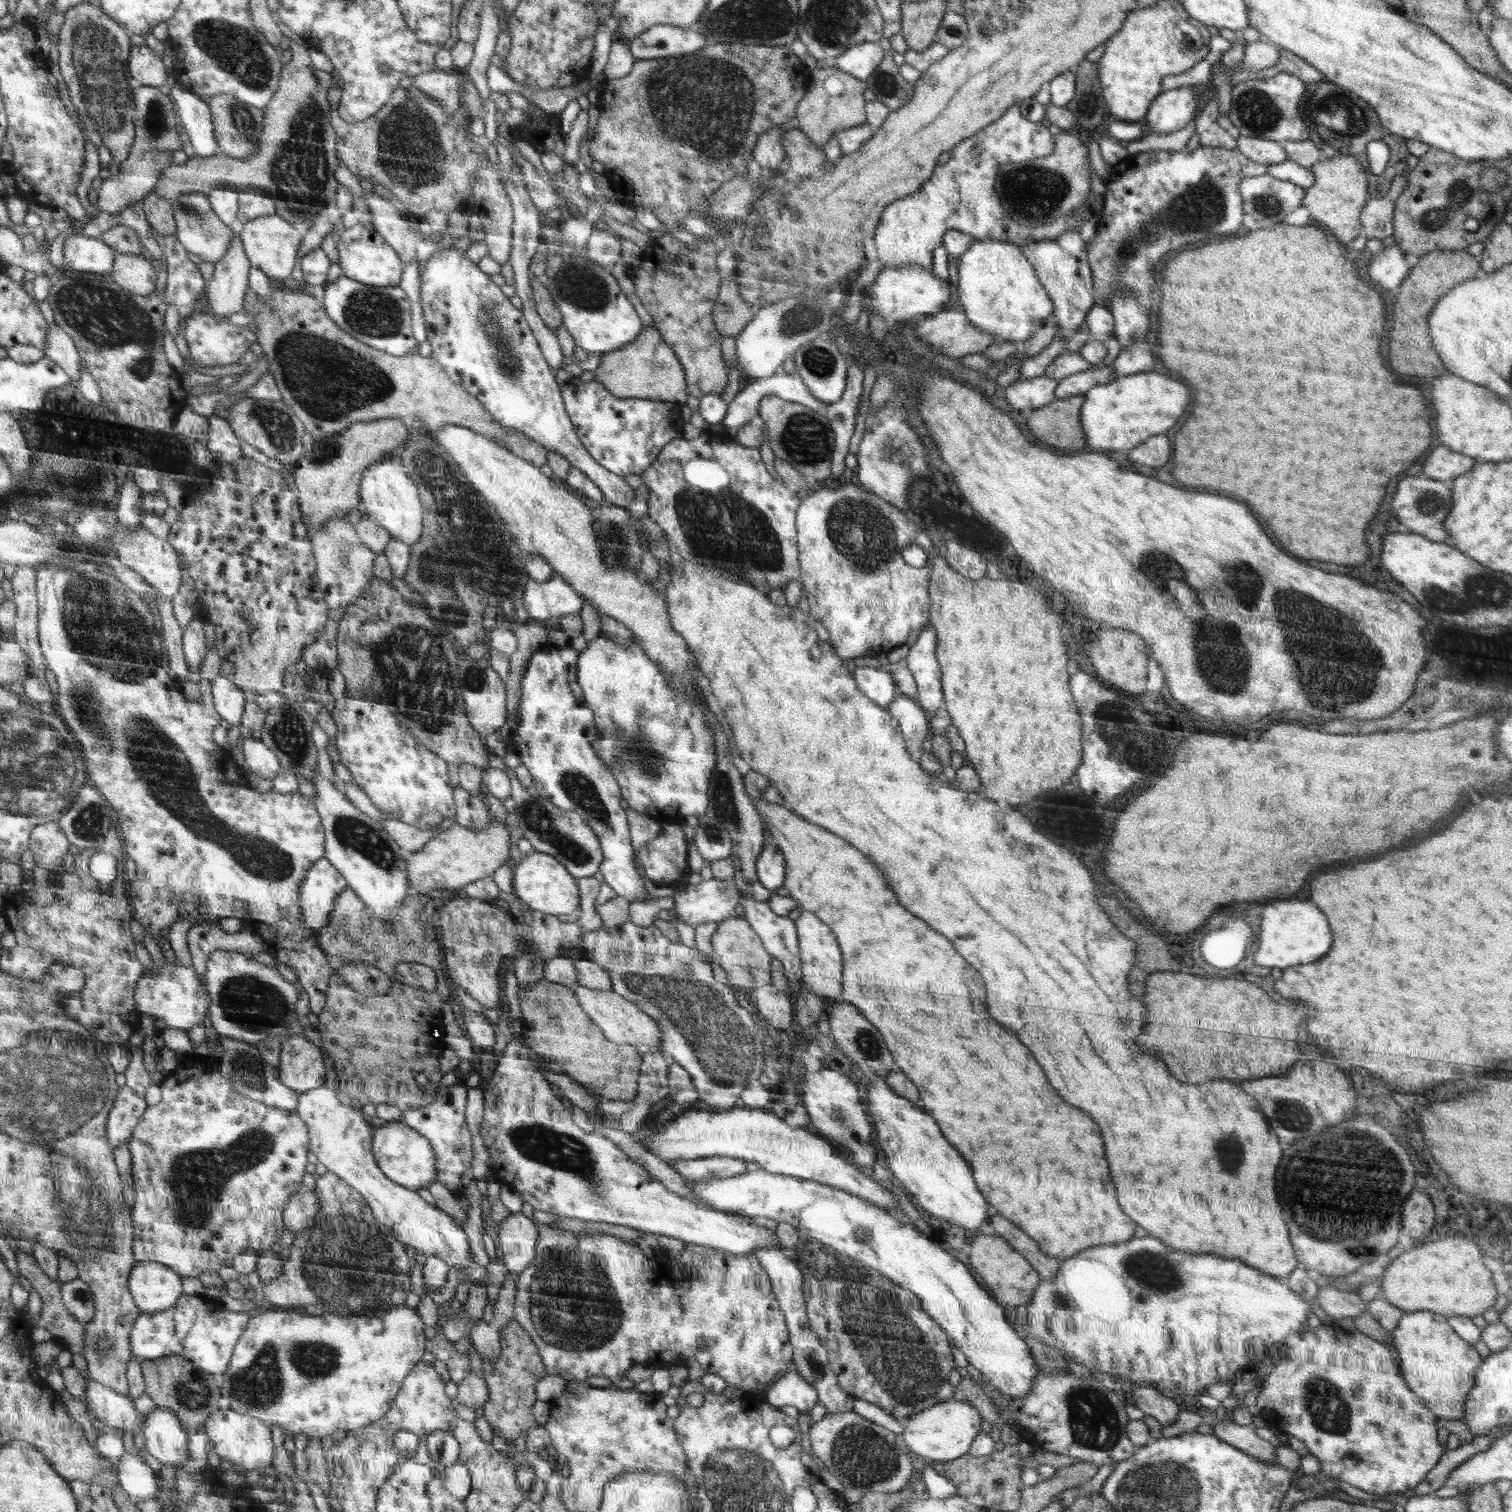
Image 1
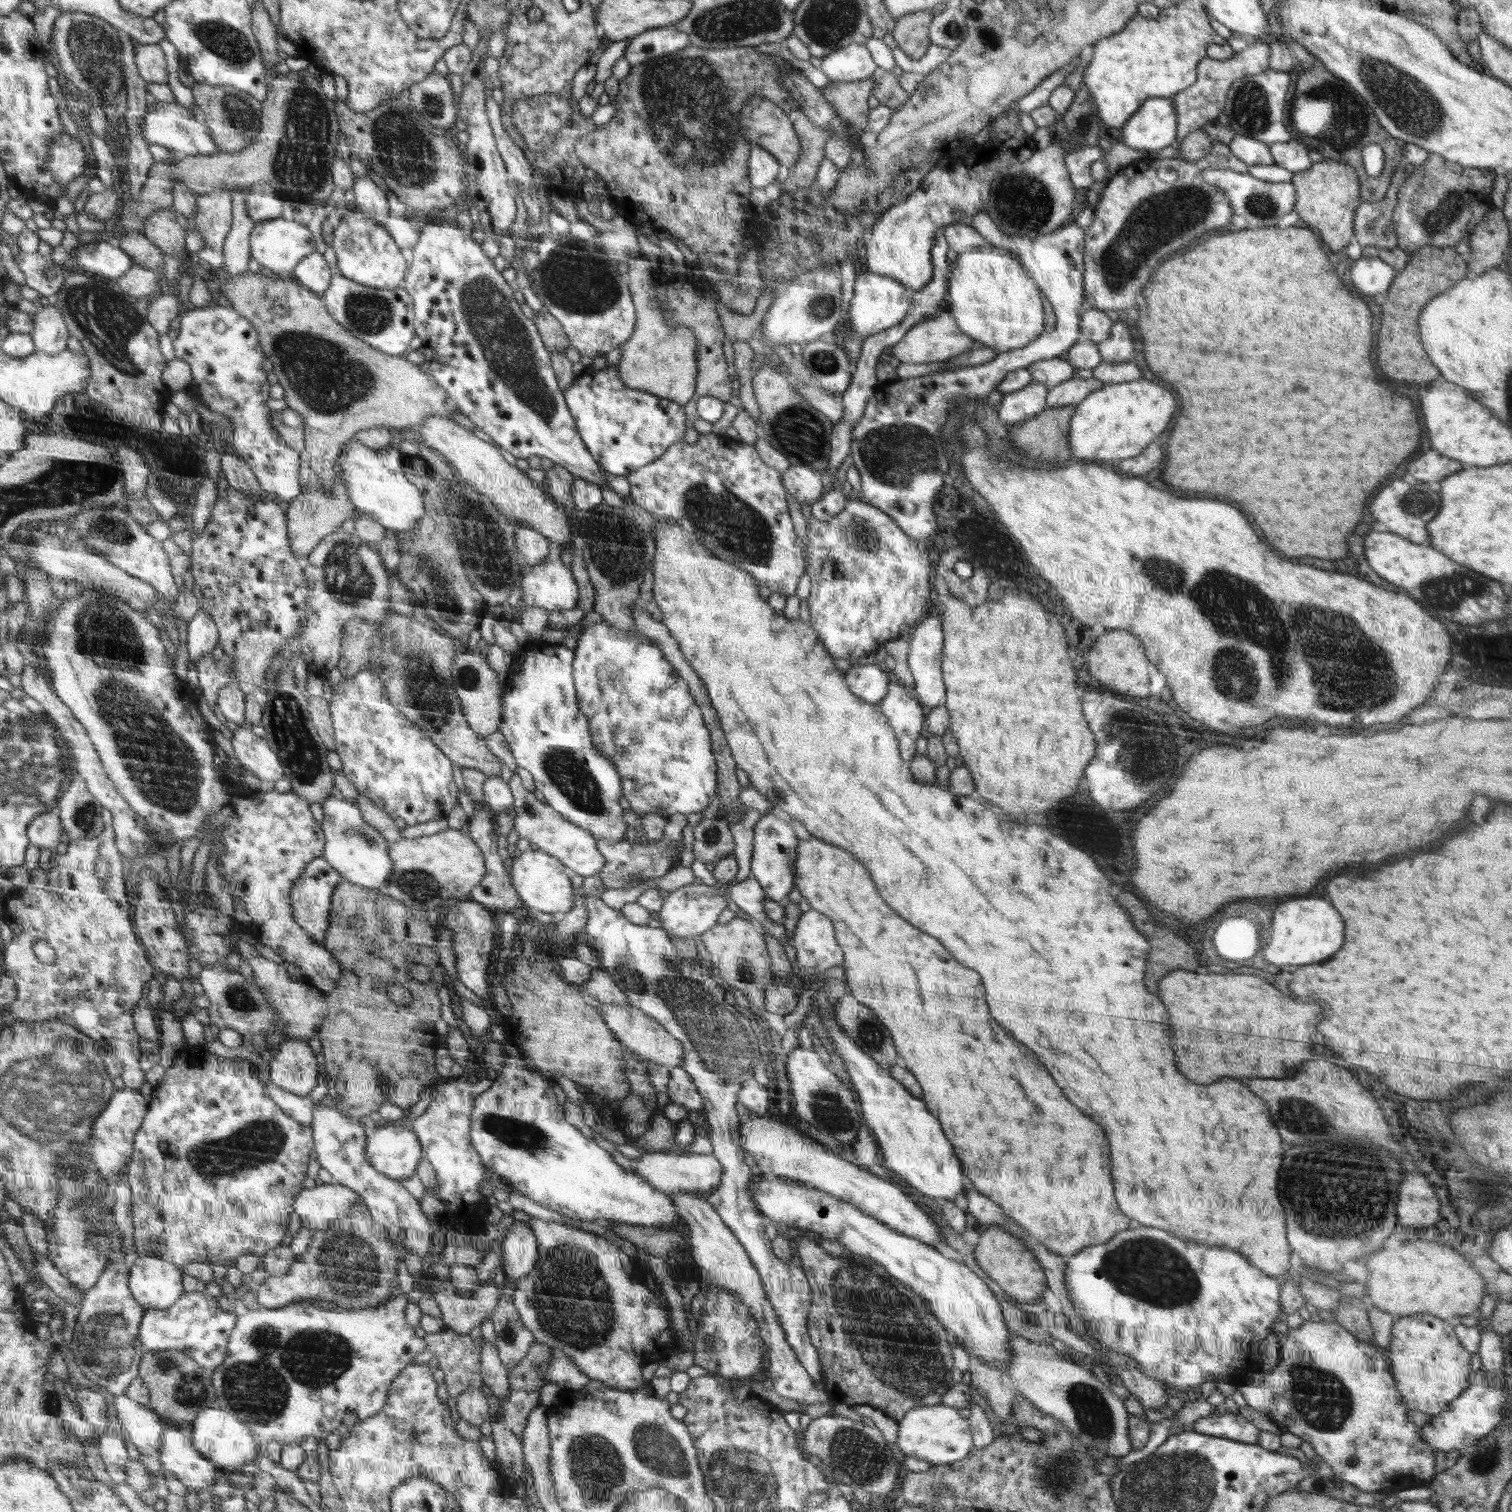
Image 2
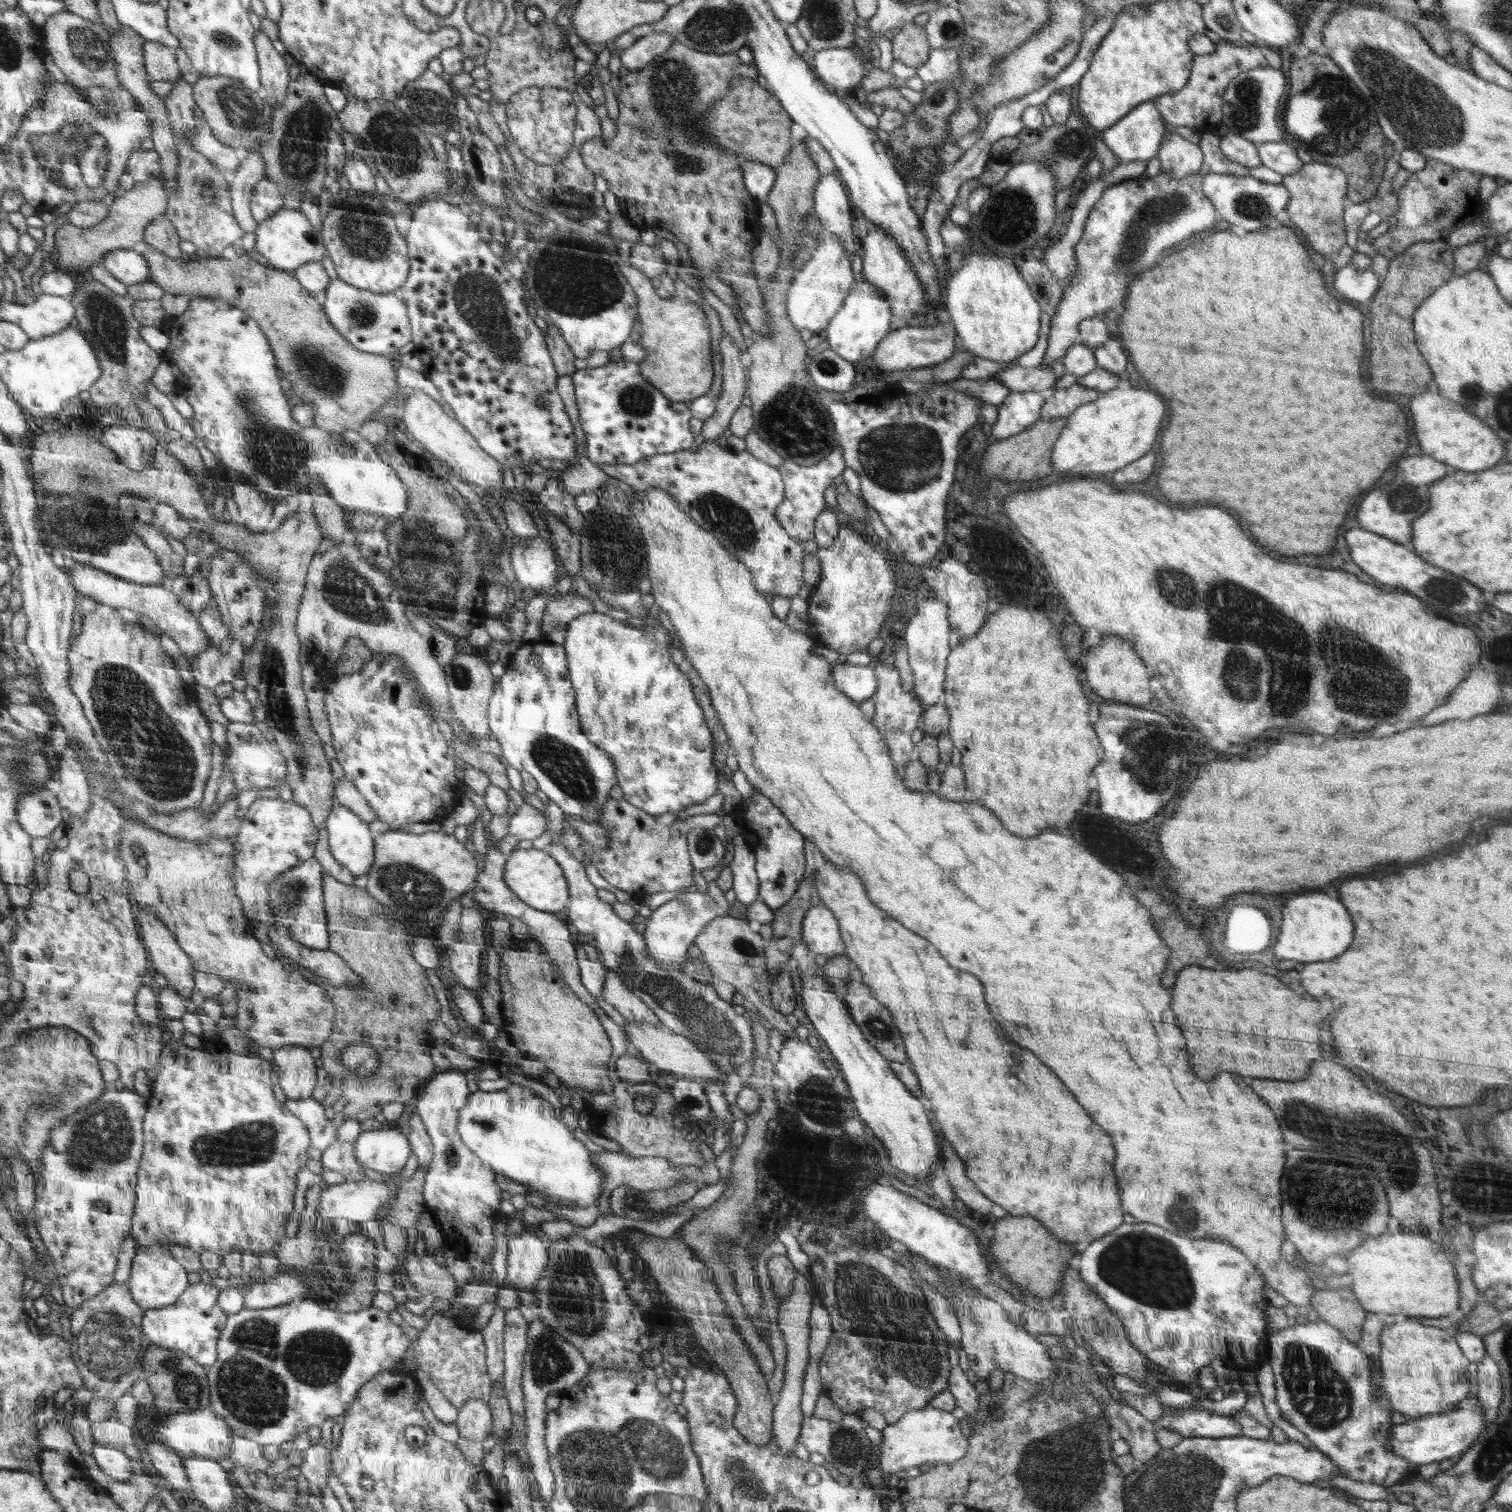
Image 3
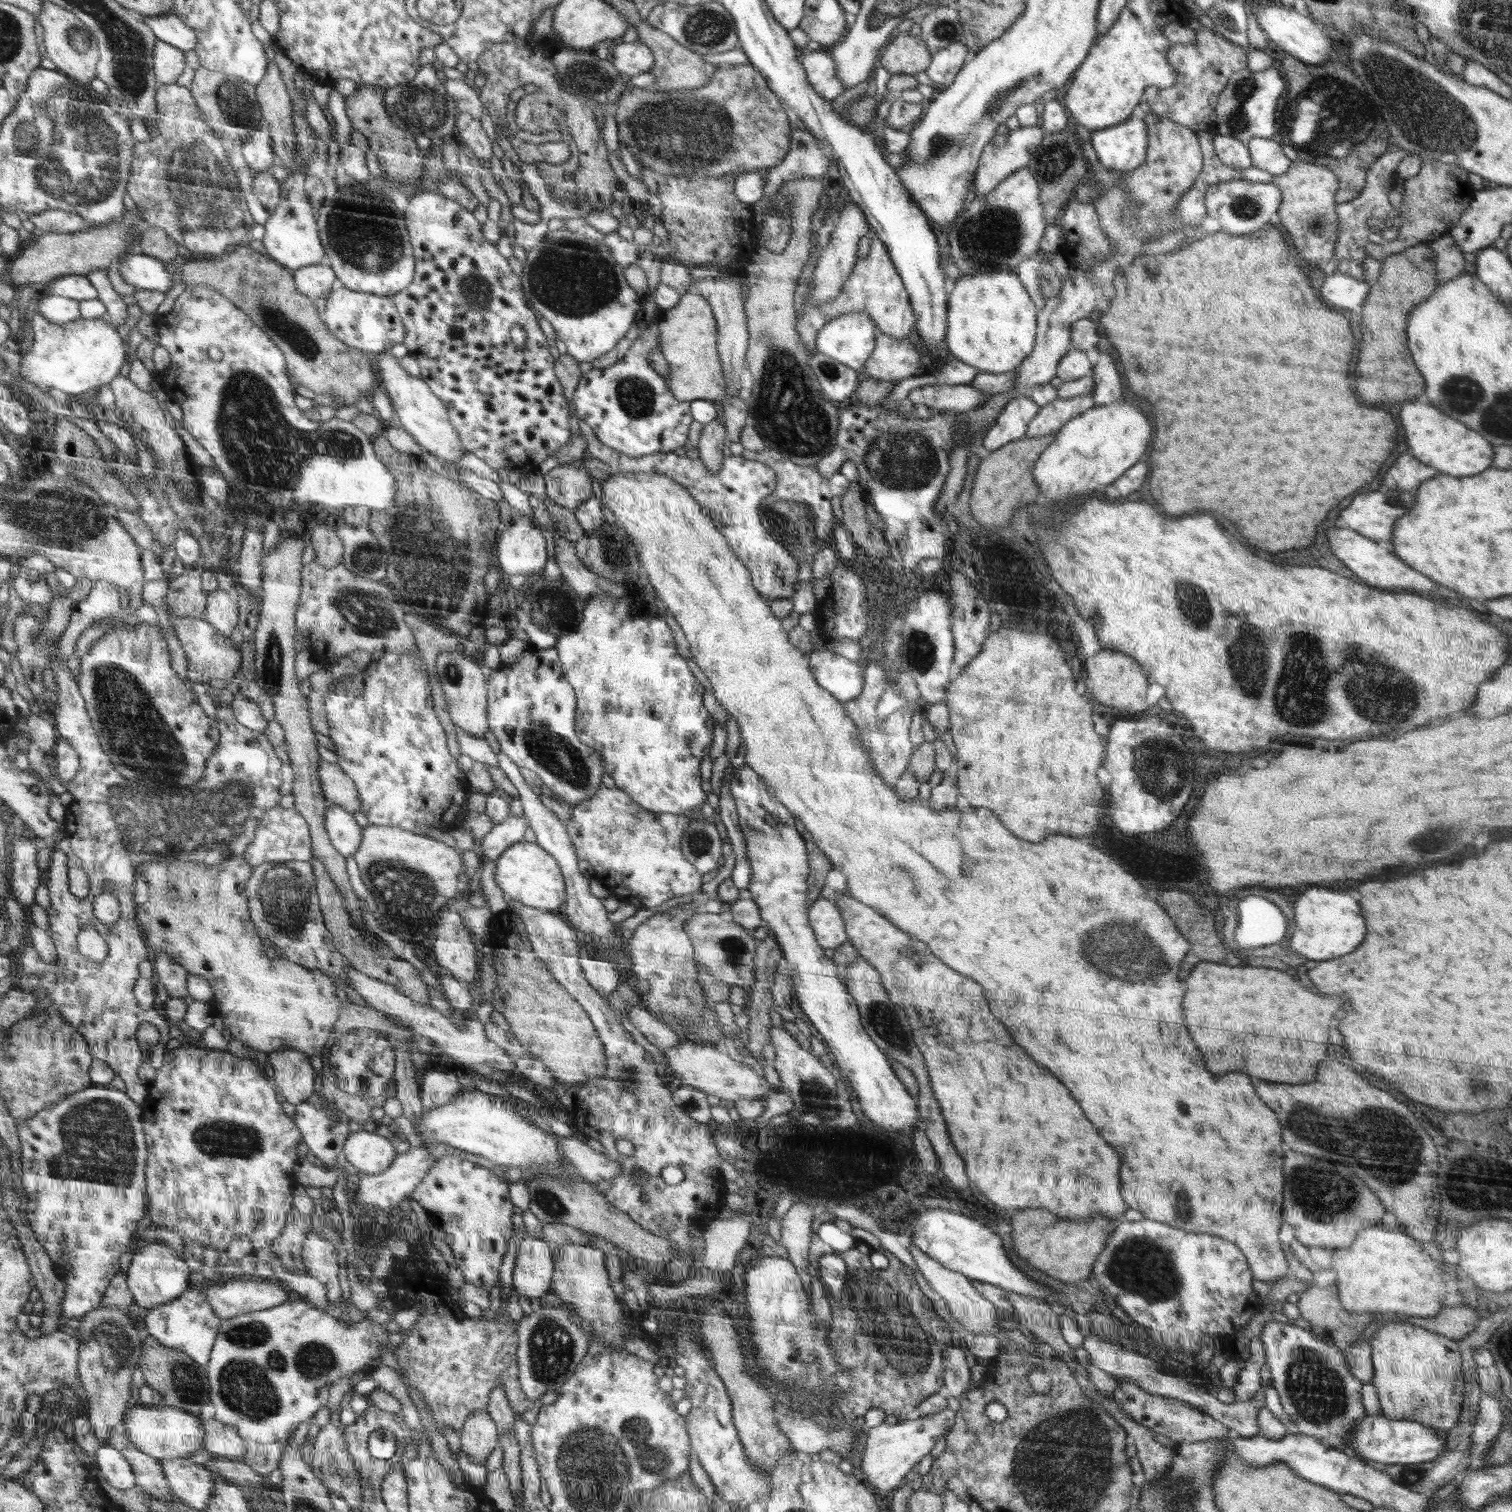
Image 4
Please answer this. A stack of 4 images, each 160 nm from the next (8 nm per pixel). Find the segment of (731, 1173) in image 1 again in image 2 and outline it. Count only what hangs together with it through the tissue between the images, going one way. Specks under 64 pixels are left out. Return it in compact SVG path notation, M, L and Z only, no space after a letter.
M657 1151L655 1153L644 1153L643 1156L632 1161L632 1169L640 1177L644 1177L654 1188L673 1196L676 1192L714 1190L721 1182L724 1172L720 1162L714 1154L680 1153L673 1151Z

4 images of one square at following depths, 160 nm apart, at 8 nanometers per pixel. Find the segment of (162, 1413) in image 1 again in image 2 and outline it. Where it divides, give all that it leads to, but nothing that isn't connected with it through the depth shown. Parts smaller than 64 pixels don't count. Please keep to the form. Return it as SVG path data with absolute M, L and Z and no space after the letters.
M167 1423L160 1459L164 1467L172 1471L190 1491L199 1492L214 1484L217 1472L214 1462L202 1456L192 1442L190 1428L173 1428Z

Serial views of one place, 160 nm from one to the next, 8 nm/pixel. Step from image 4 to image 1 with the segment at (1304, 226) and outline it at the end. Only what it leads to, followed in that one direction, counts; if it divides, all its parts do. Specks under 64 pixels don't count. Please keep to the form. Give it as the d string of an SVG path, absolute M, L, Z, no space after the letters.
M1355 156L1323 158L1309 169L1313 172L1313 183L1306 189L1302 205L1310 212L1310 218L1320 222L1341 244L1348 244L1362 234L1360 213L1368 198L1368 170Z

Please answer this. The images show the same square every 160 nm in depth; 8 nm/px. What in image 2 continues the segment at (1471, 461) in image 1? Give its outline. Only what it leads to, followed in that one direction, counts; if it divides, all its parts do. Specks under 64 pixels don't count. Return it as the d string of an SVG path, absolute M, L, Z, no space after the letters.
M1430 450L1424 456L1416 458L1408 466L1408 474L1414 476L1416 480L1420 480L1420 482L1439 482L1443 478L1458 472L1462 469L1462 466L1464 465L1458 460L1450 460L1450 458L1434 452L1434 450Z

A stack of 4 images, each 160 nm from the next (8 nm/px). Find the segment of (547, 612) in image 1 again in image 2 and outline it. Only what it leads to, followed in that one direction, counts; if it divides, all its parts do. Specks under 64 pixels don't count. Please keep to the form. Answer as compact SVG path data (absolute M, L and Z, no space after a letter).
M552 552L544 562L536 564L536 566L525 566L522 564L522 580L521 580L521 604L525 608L530 606L540 606L546 612L554 612L554 610L566 610L576 608L580 590L578 584L574 582L570 568L562 564L562 557L560 558L556 553Z

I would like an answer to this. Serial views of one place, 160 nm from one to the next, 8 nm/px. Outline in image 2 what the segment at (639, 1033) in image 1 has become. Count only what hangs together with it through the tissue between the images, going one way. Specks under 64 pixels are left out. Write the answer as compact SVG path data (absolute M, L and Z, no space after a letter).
M600 1003L599 1011L602 1012L610 1032L614 1032L614 1036L617 1036L622 1044L626 1044L627 1049L640 1058L642 1063L655 1063L671 1069L682 1066L682 1057L684 1057L682 1044L664 1026L650 1017L649 1013L632 1005L622 1007L604 1003Z

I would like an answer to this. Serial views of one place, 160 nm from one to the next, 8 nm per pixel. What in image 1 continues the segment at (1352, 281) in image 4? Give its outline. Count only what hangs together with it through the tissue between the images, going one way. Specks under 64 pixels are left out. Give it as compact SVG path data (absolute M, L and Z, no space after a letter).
M1398 246L1385 248L1376 253L1368 263L1368 278L1377 286L1396 291L1408 276L1414 260Z

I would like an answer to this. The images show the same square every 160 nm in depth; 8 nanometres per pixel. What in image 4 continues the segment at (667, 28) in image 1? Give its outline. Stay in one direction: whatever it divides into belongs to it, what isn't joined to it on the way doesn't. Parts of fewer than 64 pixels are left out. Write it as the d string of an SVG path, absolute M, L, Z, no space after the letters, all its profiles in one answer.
M640 40L634 42L617 42L608 57L616 72L635 77L641 73L652 73L656 58L648 44Z

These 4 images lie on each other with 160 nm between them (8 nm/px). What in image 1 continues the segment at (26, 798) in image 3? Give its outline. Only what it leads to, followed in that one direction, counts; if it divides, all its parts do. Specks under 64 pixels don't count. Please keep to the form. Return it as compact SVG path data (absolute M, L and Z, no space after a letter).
M59 822L40 824L32 835L31 851L37 866L49 871L64 866L64 856L72 848L72 843Z

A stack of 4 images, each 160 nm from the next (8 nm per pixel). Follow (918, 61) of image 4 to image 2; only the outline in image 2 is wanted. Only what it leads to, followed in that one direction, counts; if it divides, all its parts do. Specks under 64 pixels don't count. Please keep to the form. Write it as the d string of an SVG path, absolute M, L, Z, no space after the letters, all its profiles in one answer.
M928 8L901 16L896 20L894 30L891 32L898 48L904 55L914 60L924 57L926 51L933 45L929 37L929 26L934 16L930 11Z

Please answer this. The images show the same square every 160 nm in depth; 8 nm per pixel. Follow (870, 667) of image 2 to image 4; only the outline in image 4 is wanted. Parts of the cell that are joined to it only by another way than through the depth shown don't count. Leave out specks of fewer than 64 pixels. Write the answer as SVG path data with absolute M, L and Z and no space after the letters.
M813 649L808 654L809 668L814 672L818 685L822 686L830 695L836 696L843 704L853 698L856 698L863 690L864 686L864 669L857 661L844 658L832 651L823 649Z

